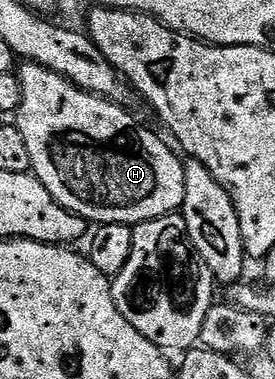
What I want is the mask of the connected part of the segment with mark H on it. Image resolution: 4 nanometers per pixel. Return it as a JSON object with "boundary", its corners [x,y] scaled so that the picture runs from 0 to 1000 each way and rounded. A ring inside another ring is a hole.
{"boundary":[[[73,166],[62,198],[84,230],[62,332],[76,343],[76,364],[91,364],[91,385],[105,393],[113,454],[164,488],[178,512],[193,512],[207,536],[280,562],[309,586],[331,588],[335,580],[335,594],[345,596],[487,596],[531,580],[618,570],[662,551],[680,483],[669,425],[651,422],[655,404],[618,377],[607,383],[571,351],[545,348],[520,327],[502,327],[447,288],[444,272],[295,237],[222,195],[131,169]]]}

